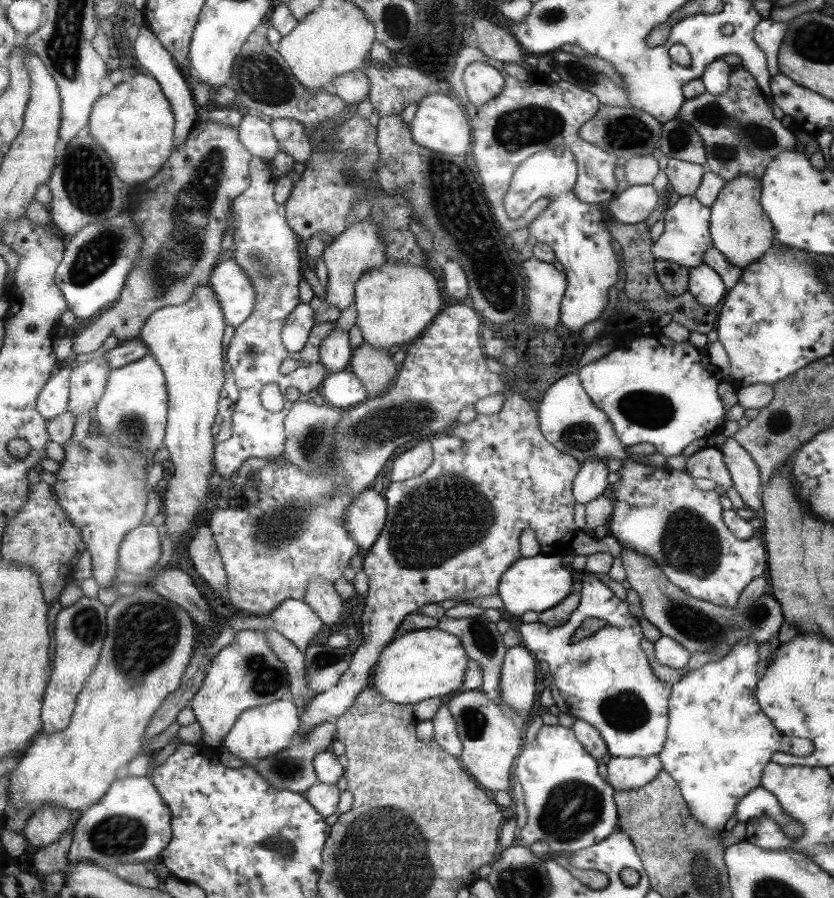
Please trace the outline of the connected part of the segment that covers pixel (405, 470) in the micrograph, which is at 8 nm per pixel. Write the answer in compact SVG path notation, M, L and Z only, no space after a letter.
M430 439L419 442L405 451L392 464L391 482L406 482L425 474L434 463L434 450Z

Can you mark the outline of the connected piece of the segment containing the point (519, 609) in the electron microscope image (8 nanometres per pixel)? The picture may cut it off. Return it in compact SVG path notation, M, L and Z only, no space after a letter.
M541 552L532 558L521 558L511 566L500 580L498 593L504 602L507 612L516 616L523 616L527 612L541 613L559 605L571 590L571 574L561 566L561 560L557 555L541 556Z

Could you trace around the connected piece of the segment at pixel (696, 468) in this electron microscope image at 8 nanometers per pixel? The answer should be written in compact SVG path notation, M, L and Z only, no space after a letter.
M705 446L685 460L685 471L693 478L709 478L724 492L732 486L727 467L722 461L722 452L714 446Z

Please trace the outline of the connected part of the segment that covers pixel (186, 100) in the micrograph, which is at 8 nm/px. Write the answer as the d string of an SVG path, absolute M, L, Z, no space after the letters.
M143 24L137 41L133 42L133 52L137 61L160 83L161 88L165 92L165 96L172 103L173 113L176 115L176 147L182 145L190 135L190 132L197 123L197 111L199 106L193 97L192 88L187 80L188 74L186 71L177 65L173 60L173 54L170 54L159 39L154 35L154 32Z

